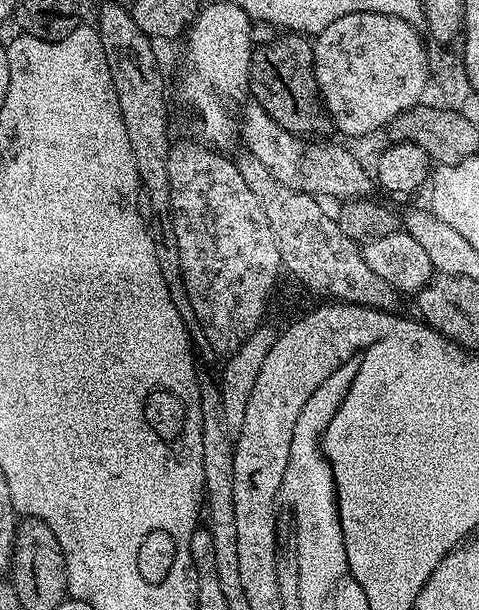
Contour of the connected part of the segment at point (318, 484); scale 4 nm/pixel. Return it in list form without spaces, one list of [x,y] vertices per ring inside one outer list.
[[[345,367],[334,371],[334,375],[325,379],[318,391],[306,399],[290,439],[282,501],[288,504],[292,512],[292,525],[296,528],[294,561],[308,561],[308,557],[312,557],[312,577],[308,577],[308,585],[316,585],[316,577],[344,577],[346,551],[336,510],[336,488],[328,461],[322,452],[322,438],[330,419],[334,419],[334,411],[338,411],[346,391],[351,389],[354,389],[353,370]]]

